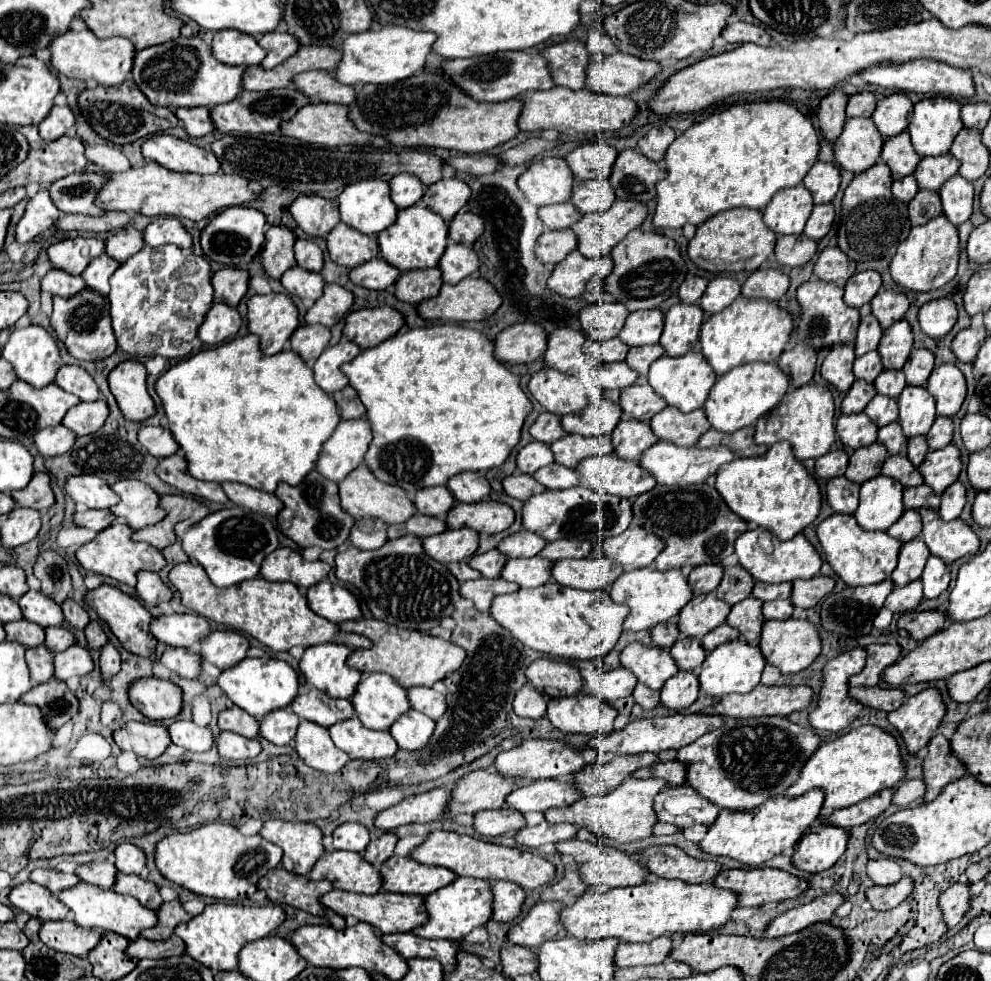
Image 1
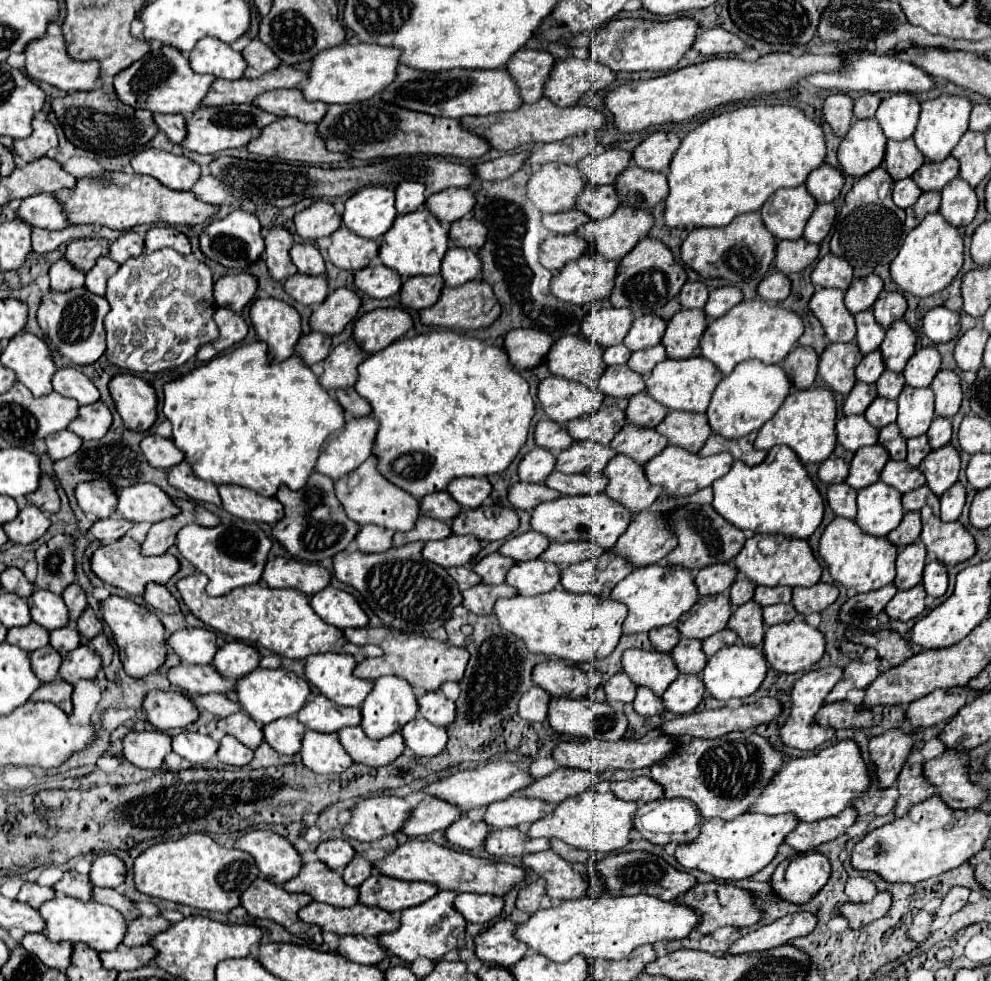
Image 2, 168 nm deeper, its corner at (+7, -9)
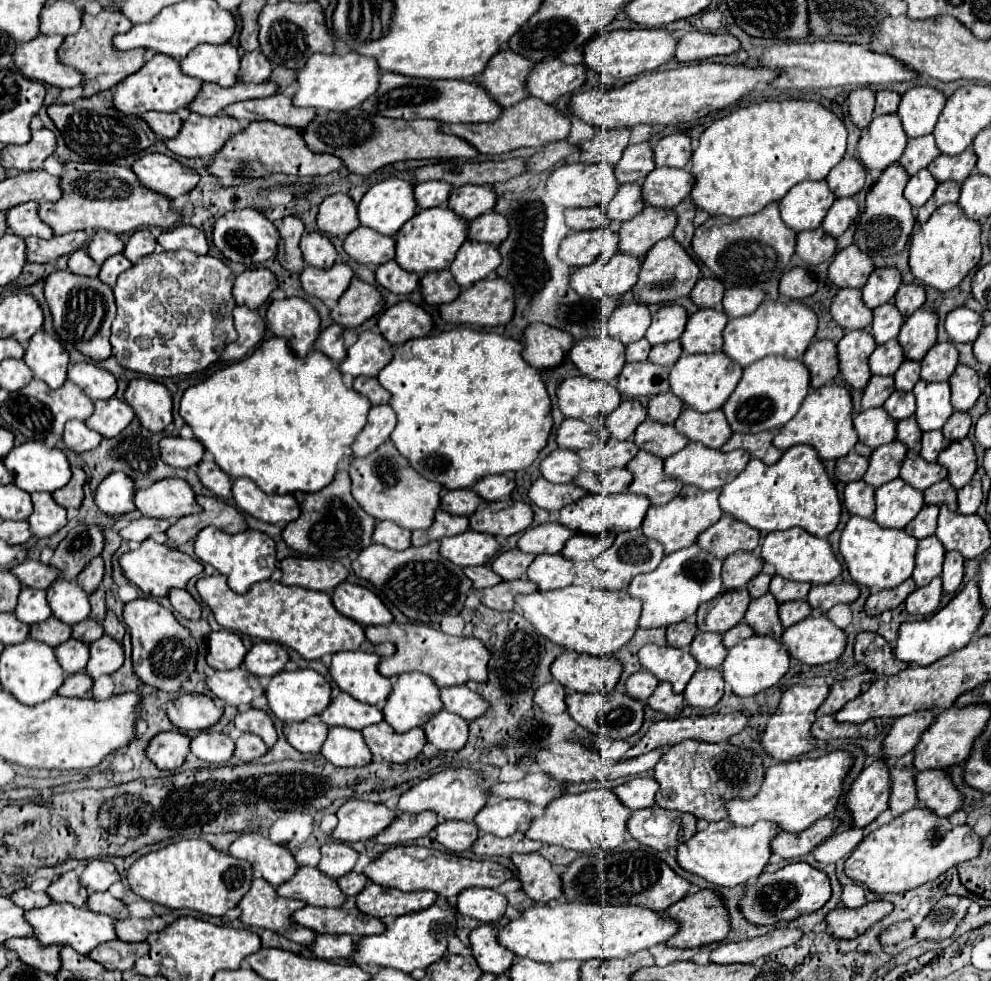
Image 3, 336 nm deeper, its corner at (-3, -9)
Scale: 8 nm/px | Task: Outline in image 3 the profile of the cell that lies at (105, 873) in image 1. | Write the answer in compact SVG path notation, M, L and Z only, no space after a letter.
M74 870L62 874L56 882L50 884L50 888L46 892L52 900L70 902L74 906L84 906L88 900L88 890L84 890L84 886L80 886L80 878Z

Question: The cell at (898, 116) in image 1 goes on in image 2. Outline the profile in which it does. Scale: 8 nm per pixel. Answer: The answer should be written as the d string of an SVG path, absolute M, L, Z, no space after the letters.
M892 94L882 100L876 118L888 140L912 138L920 116L920 102L916 94Z

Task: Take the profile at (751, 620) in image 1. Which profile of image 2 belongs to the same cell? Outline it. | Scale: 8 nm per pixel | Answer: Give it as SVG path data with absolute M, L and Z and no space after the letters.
M754 600L734 608L728 628L734 630L742 644L760 646L764 640L764 620L762 620L762 606Z

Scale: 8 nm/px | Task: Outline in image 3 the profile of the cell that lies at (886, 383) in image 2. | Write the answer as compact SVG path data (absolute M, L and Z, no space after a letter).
M906 360L894 374L896 390L902 392L910 392L918 380L920 380L920 362L914 360Z

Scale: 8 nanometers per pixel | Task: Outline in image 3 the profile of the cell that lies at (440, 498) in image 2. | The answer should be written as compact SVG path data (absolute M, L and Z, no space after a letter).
M470 488L446 490L440 496L440 510L456 516L470 516L478 504L480 504L480 498L476 498L476 494Z

